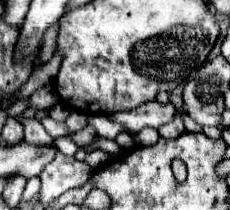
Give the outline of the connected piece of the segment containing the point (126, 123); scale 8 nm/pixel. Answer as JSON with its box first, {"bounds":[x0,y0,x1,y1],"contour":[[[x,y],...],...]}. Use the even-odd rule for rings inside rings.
{"bounds":[109,101,175,133],"contour":[[[149,101],[141,107],[135,107],[133,111],[117,111],[109,115],[111,121],[123,125],[131,133],[139,133],[143,127],[159,129],[161,125],[173,121],[173,117],[175,117],[175,107],[171,103],[161,105],[157,101]]]}

